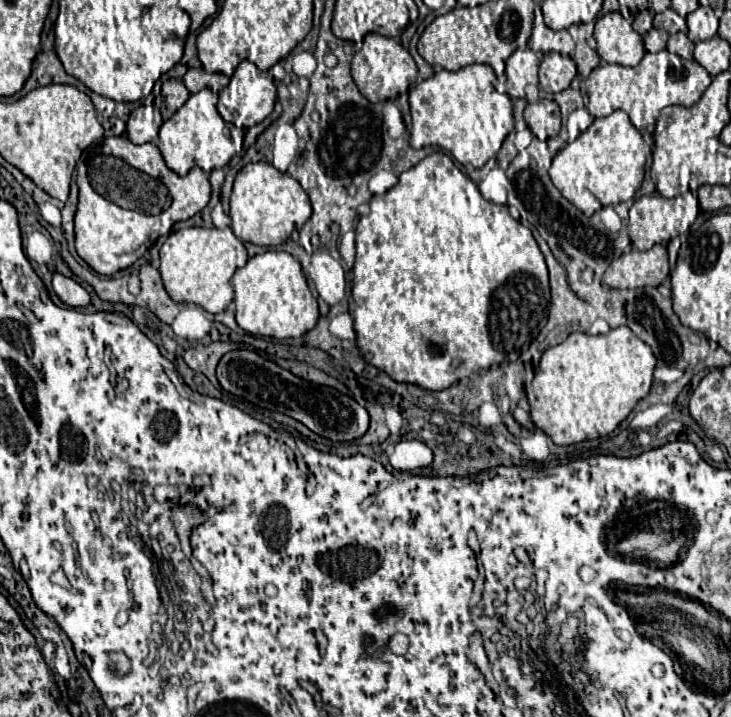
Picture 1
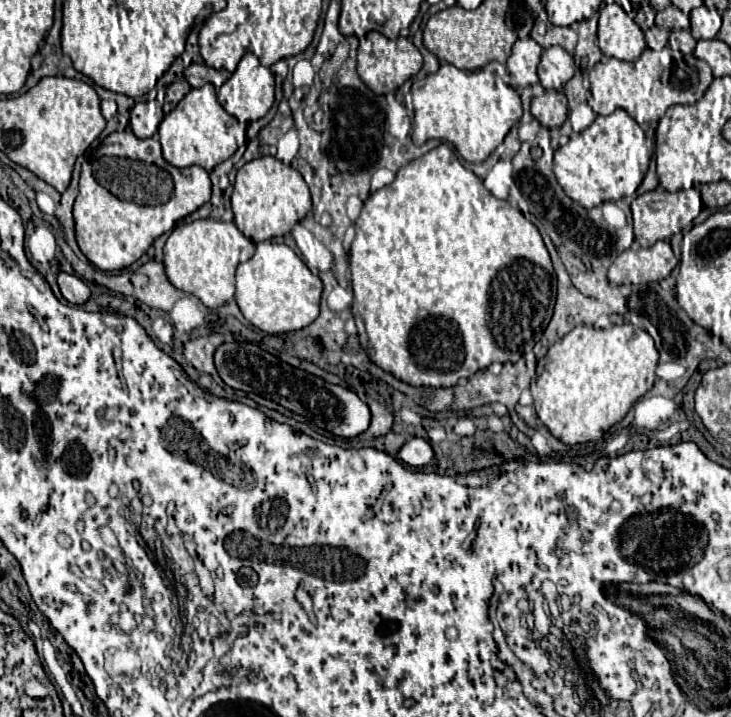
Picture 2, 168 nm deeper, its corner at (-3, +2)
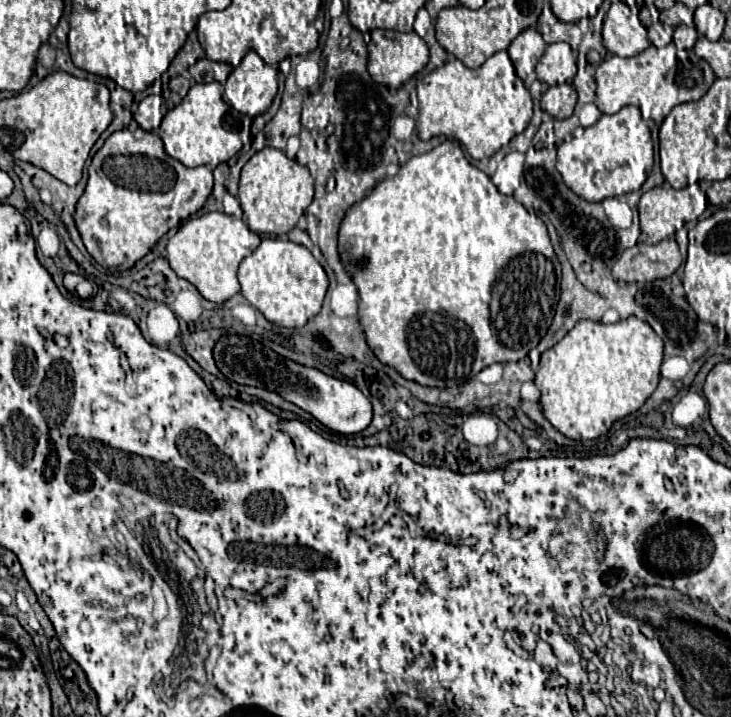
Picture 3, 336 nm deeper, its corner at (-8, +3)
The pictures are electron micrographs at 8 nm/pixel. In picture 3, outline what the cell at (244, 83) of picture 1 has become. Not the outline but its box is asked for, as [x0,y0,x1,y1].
[224,51,278,117]

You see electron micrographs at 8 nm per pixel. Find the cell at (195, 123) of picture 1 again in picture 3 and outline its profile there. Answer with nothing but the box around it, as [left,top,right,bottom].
[158,81,252,169]

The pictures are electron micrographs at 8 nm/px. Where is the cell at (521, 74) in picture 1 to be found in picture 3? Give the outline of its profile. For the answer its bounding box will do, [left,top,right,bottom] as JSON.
[508,29,548,79]

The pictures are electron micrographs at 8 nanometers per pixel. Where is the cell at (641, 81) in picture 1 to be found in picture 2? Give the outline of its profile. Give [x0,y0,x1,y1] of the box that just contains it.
[588,48,713,130]

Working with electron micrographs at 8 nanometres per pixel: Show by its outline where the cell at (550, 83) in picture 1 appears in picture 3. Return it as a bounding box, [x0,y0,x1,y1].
[536,43,576,87]

